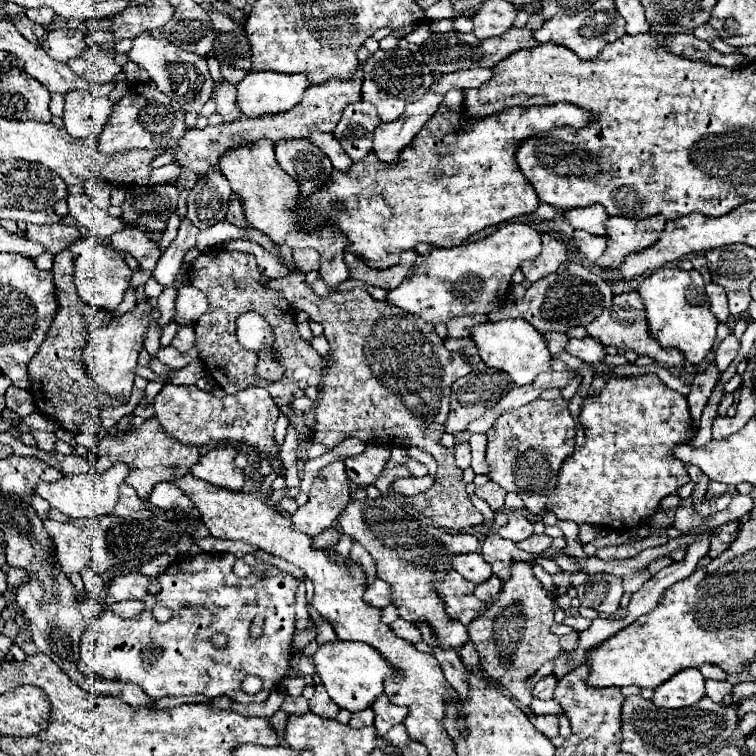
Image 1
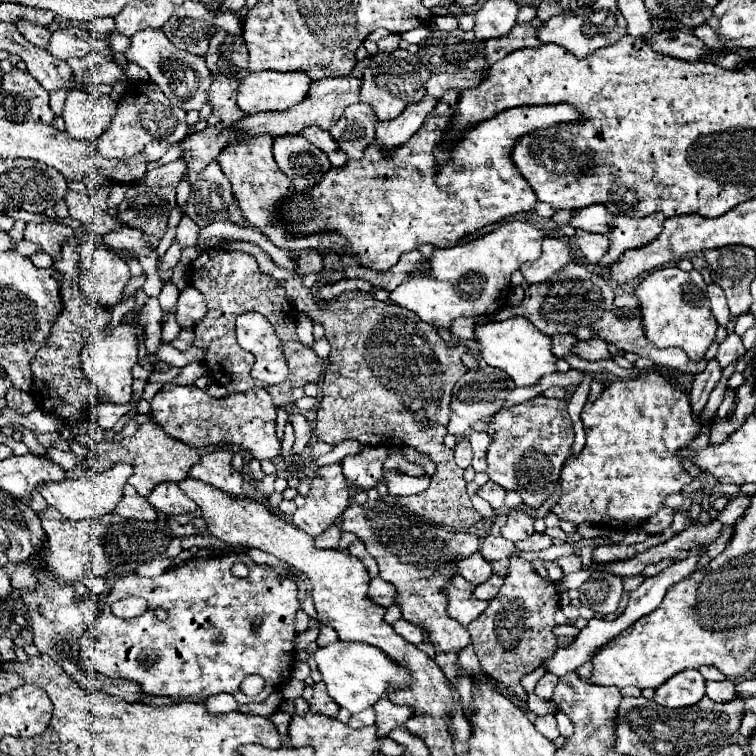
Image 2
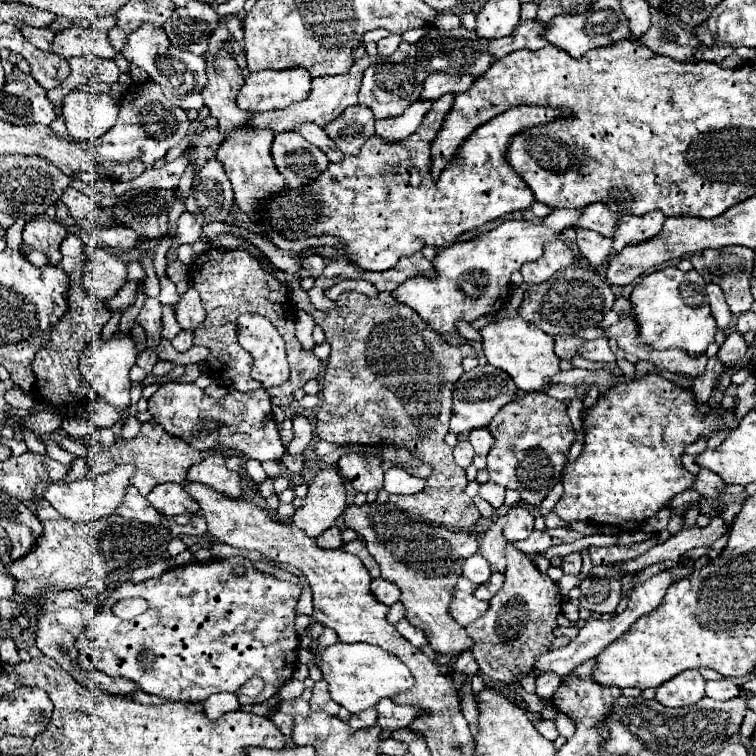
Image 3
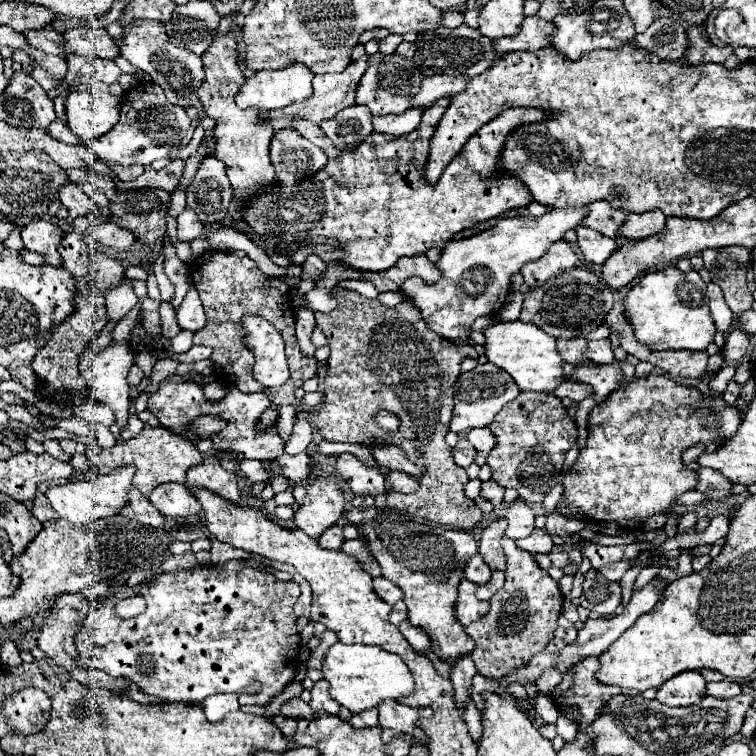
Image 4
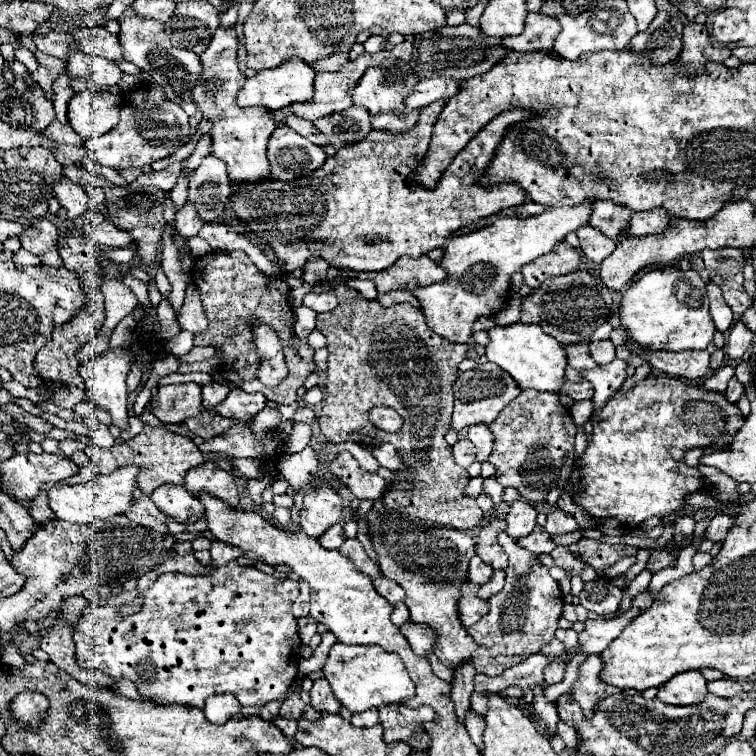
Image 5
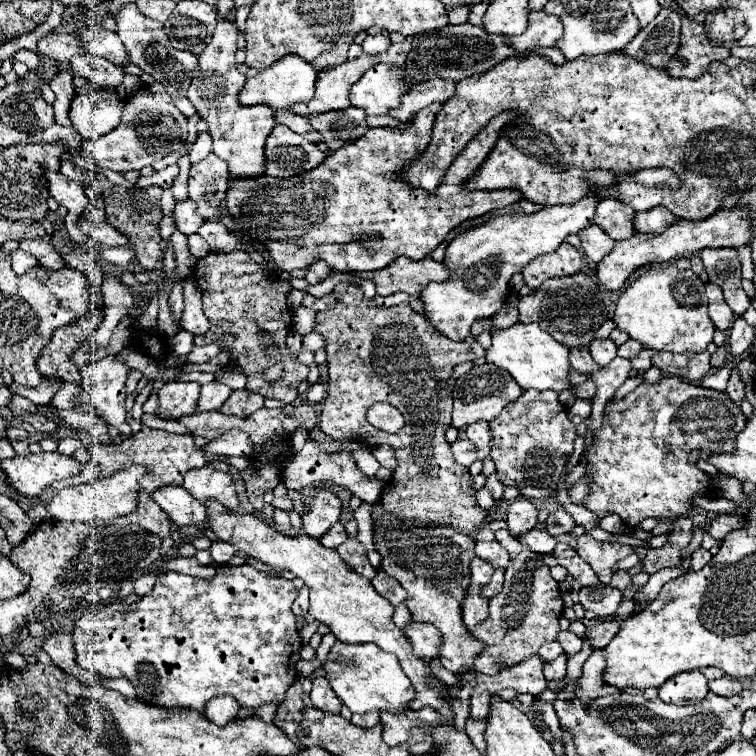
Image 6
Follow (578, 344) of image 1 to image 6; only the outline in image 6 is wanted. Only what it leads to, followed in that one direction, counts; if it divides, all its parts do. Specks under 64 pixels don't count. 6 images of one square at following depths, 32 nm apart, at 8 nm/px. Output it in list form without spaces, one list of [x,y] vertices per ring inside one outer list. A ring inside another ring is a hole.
[[[606,338],[606,340],[592,340],[592,358],[600,364],[600,366],[604,366],[604,364],[610,364],[614,358],[616,358],[616,344],[610,340],[610,338]]]

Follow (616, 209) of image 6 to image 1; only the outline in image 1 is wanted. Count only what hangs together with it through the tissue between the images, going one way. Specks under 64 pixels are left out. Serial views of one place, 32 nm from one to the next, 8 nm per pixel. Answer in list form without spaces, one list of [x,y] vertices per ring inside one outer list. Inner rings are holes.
[[[600,204],[586,208],[572,208],[568,212],[564,210],[564,216],[572,224],[572,228],[586,230],[594,236],[604,236],[604,220],[608,218],[608,214],[604,212],[604,208],[600,208]]]

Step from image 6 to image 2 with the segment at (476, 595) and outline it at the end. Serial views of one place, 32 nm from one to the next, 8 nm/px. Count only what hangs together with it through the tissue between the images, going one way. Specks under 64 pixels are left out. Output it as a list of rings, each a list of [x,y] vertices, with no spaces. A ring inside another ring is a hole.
[[[454,574],[450,584],[446,584],[442,590],[448,596],[448,616],[464,626],[468,626],[484,612],[484,608],[488,608],[488,602],[476,600],[476,596],[472,594],[474,588],[476,586],[472,582],[464,580],[460,574]]]

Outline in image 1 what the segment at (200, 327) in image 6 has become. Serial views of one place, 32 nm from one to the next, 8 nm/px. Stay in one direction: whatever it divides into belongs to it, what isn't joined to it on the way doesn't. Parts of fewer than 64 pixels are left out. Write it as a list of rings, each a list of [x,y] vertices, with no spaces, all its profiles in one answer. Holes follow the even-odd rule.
[[[184,284],[178,288],[176,294],[176,314],[174,320],[178,324],[196,324],[196,320],[208,310],[208,300],[206,294],[194,288],[192,284]]]

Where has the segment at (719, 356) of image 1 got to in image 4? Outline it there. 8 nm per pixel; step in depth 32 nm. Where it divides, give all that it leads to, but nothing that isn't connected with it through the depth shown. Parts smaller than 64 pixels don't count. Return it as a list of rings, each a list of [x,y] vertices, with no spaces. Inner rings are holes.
[[[734,328],[734,330],[728,334],[726,344],[724,344],[724,348],[720,350],[720,354],[722,354],[724,360],[740,360],[740,358],[746,354],[748,344],[750,344],[748,334],[742,332],[740,328]]]

